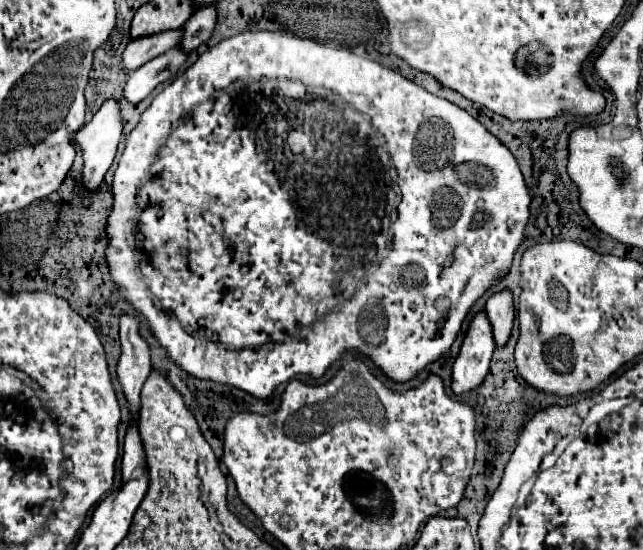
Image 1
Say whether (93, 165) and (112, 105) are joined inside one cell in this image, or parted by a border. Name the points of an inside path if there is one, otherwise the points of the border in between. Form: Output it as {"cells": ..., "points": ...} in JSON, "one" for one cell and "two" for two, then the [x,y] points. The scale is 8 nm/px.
{"cells":"one","points":[[102,135]]}

